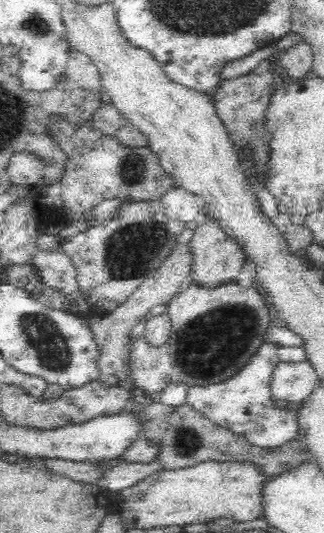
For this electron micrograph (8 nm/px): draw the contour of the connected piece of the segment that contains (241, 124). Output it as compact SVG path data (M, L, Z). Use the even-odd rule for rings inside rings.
M264 59L258 67L248 74L224 80L216 91L211 94L215 111L220 116L222 122L226 124L226 128L229 129L234 147L240 149L242 146L250 146L250 148L256 151L255 159L259 163L260 176L262 176L262 182L264 183L265 166L263 164L266 163L266 158L269 154L269 137L263 124L263 117L265 116L265 109L269 104L275 84L271 65L271 59Z

